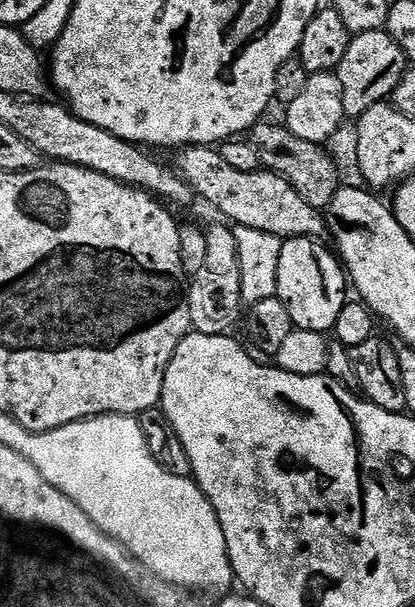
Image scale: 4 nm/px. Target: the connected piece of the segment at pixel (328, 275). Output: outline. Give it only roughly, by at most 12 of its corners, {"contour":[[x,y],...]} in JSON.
{"contour":[[283,241],[275,294],[295,328],[327,334],[349,302],[338,255]]}

